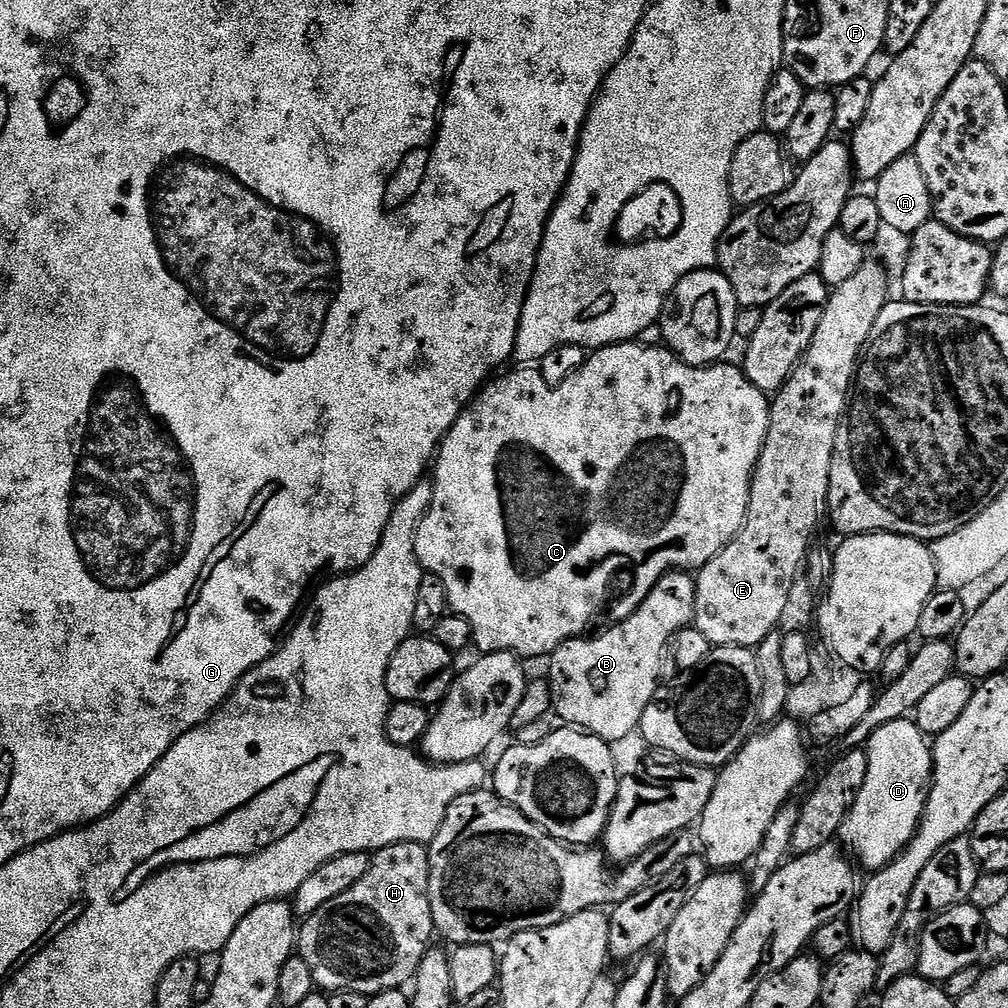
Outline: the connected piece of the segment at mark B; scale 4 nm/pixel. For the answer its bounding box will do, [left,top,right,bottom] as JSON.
[546,570,696,742]

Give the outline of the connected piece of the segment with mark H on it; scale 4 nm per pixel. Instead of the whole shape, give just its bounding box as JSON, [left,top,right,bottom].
[298,840,434,998]

